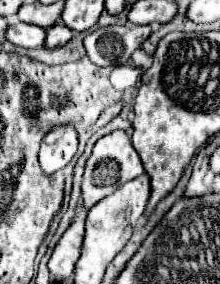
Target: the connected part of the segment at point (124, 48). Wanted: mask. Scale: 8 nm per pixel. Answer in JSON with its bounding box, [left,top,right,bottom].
[83,26,149,66]

